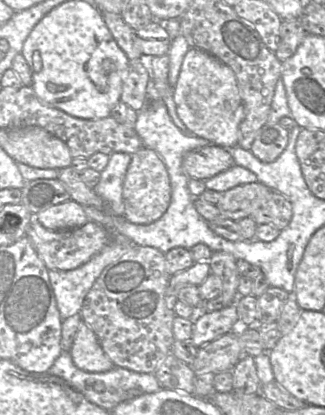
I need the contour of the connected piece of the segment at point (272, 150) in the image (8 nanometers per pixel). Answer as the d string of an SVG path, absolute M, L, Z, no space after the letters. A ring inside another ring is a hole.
M266 123L257 132L250 151L263 162L273 162L286 148L289 130L279 123Z

